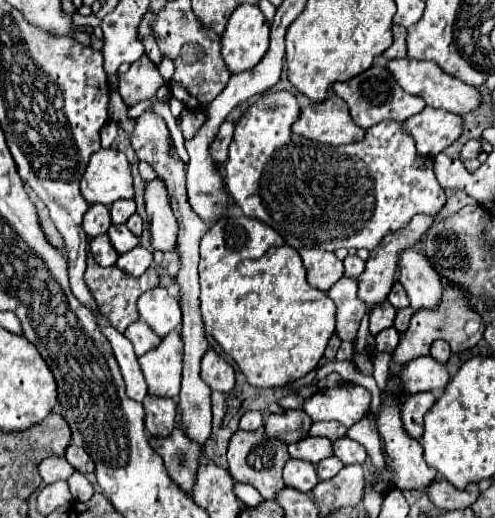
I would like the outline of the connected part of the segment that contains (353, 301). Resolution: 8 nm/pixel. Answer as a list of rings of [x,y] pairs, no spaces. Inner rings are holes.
[[[340,278],[326,294],[336,304],[336,332],[342,340],[354,340],[360,320],[368,306],[356,296],[358,282],[354,278]]]

